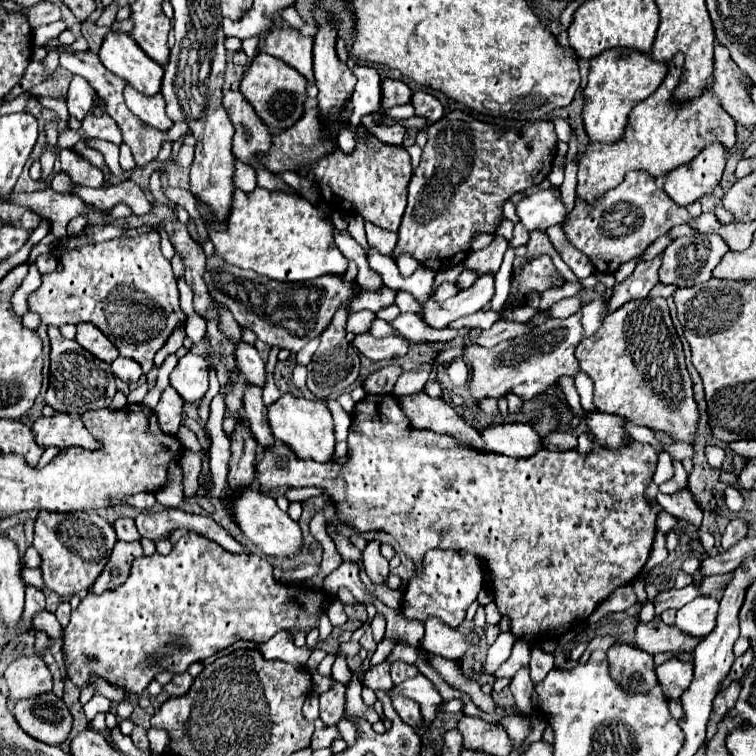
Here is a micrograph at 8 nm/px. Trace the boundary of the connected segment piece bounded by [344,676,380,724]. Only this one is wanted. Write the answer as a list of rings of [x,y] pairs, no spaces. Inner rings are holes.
[[[354,676],[354,678],[350,680],[350,684],[346,686],[346,706],[344,706],[344,712],[350,714],[350,716],[360,716],[360,718],[368,720],[370,724],[378,722],[380,716],[376,714],[374,708],[370,708],[370,706],[366,706],[366,704],[362,702],[360,692],[362,692],[362,684],[360,684],[360,682],[356,680],[356,676]]]

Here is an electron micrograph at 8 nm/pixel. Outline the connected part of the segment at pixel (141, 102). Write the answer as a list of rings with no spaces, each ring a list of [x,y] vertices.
[[[130,84],[126,86],[124,90],[124,98],[126,98],[126,104],[130,108],[130,112],[134,116],[138,116],[144,124],[156,128],[156,130],[170,130],[174,126],[174,122],[166,116],[166,110],[164,110],[164,98],[160,94],[156,96],[144,96],[140,94],[136,88],[132,88]]]

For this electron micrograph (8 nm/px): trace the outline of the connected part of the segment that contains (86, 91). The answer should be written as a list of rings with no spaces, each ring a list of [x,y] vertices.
[[[73,75],[68,88],[68,112],[76,116],[78,120],[84,120],[84,116],[92,110],[92,92],[94,88],[88,86],[88,82],[79,75]]]

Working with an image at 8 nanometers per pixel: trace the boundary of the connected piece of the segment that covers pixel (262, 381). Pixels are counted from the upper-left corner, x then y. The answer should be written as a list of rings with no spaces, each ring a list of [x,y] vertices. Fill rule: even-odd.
[[[240,342],[236,346],[236,360],[246,382],[258,384],[260,388],[266,386],[266,364],[254,346]]]

